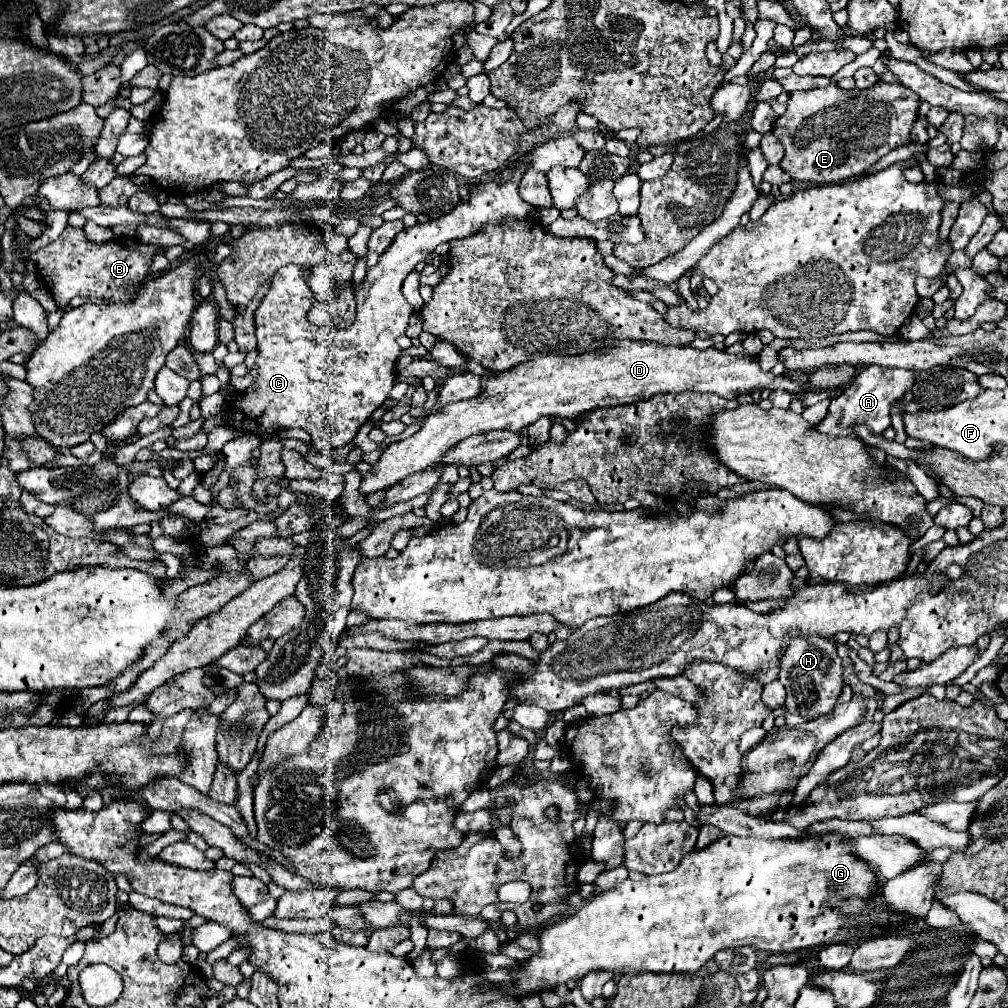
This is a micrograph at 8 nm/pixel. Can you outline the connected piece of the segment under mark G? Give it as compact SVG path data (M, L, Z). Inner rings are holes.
M836 832L830 834L804 834L800 838L782 838L768 839L757 837L737 837L735 835L727 835L716 842L712 842L710 846L702 848L700 852L692 852L686 854L682 858L682 862L676 866L676 870L666 872L666 874L658 874L658 876L646 876L644 880L630 880L626 878L624 882L620 882L616 888L606 890L602 894L592 896L590 900L586 900L586 904L570 918L564 918L556 924L550 924L548 928L544 928L538 936L540 940L540 952L536 956L532 956L528 962L522 964L520 970L512 972L516 978L516 992L514 996L520 998L526 992L532 992L536 988L540 990L552 990L556 984L564 984L568 980L576 980L586 976L592 970L610 970L614 974L626 974L626 972L640 972L640 970L648 970L648 972L656 972L656 974L674 974L674 972L696 972L700 970L718 950L724 948L738 948L738 946L752 946L770 954L788 954L788 952L798 952L804 948L812 948L812 946L828 946L834 936L846 926L846 922L850 918L854 918L856 914L862 912L862 908L866 906L866 902L874 896L878 888L878 876L874 872L874 868L862 860L860 856L856 856L850 850L850 844Z

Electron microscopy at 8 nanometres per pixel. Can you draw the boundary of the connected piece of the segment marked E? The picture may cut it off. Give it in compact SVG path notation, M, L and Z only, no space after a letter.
M878 82L866 90L842 90L840 86L824 86L808 92L792 92L788 110L774 122L774 136L782 142L786 154L780 166L796 180L810 184L838 184L860 176L868 166L878 162L890 150L912 142L912 126L918 118L920 98L898 82Z

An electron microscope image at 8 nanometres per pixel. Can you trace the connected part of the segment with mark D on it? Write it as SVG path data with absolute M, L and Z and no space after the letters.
M626 340L616 348L602 348L600 352L576 356L542 356L540 360L530 360L510 370L482 376L480 384L480 396L444 406L436 414L428 416L414 436L390 444L374 464L374 472L366 472L362 476L360 494L368 496L372 492L394 486L414 472L428 470L428 466L436 464L442 452L468 436L486 434L490 430L520 432L522 428L536 422L542 414L574 420L578 414L584 414L588 410L634 404L652 398L654 394L686 390L714 392L728 400L762 388L786 390L790 394L804 392L804 386L800 386L798 382L786 376L764 372L758 360L746 352L728 354L720 352L718 348L696 350L692 346L640 344L636 340Z

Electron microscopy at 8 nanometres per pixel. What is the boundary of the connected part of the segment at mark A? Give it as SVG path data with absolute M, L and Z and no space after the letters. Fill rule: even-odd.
M868 366L864 368L854 382L830 402L826 418L816 426L820 432L828 436L846 436L854 432L854 426L866 424L872 432L882 434L890 426L890 408L896 400L900 400L906 392L912 390L914 380L920 372L916 370L904 370L904 368L884 368L884 366Z

